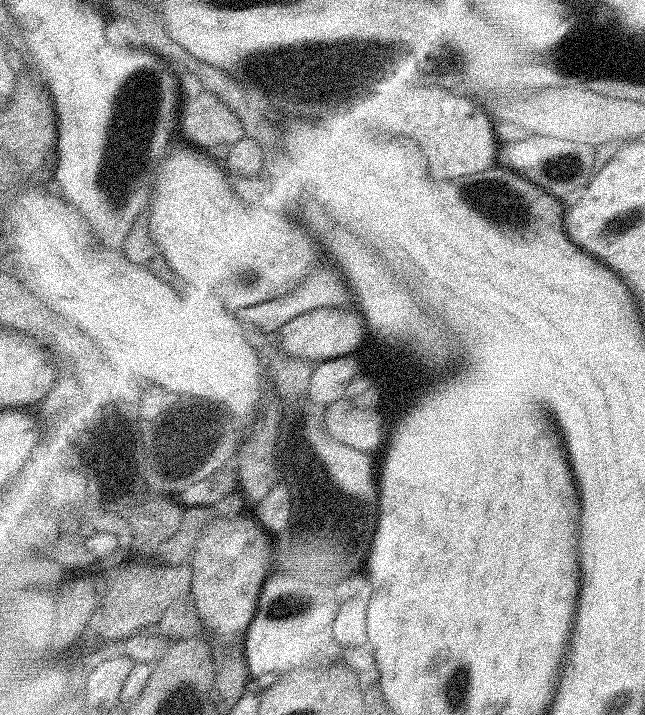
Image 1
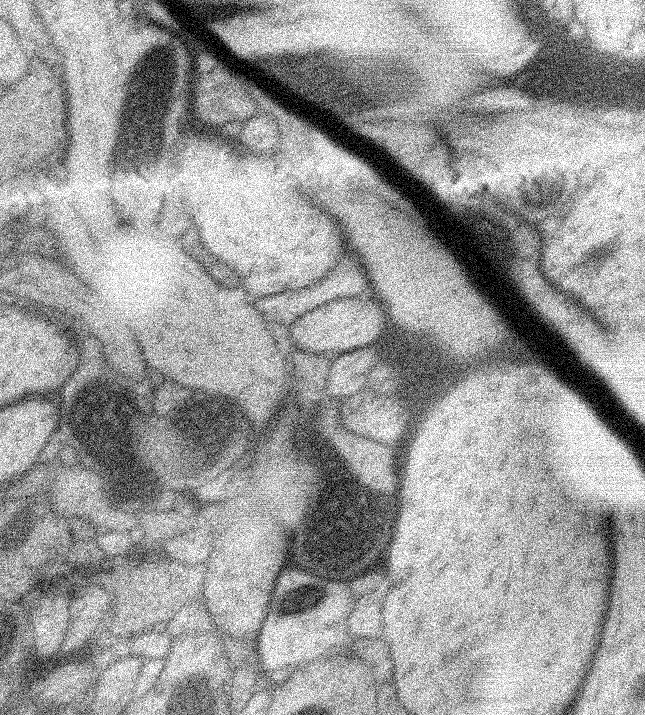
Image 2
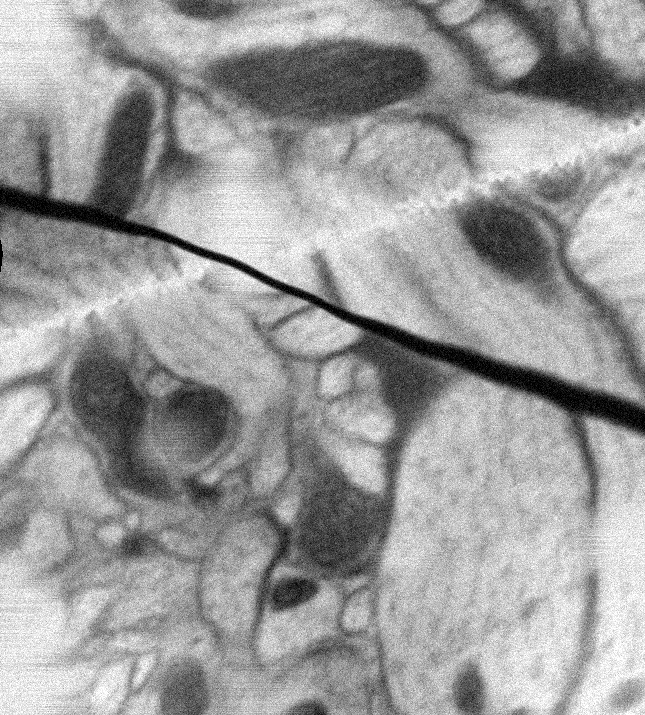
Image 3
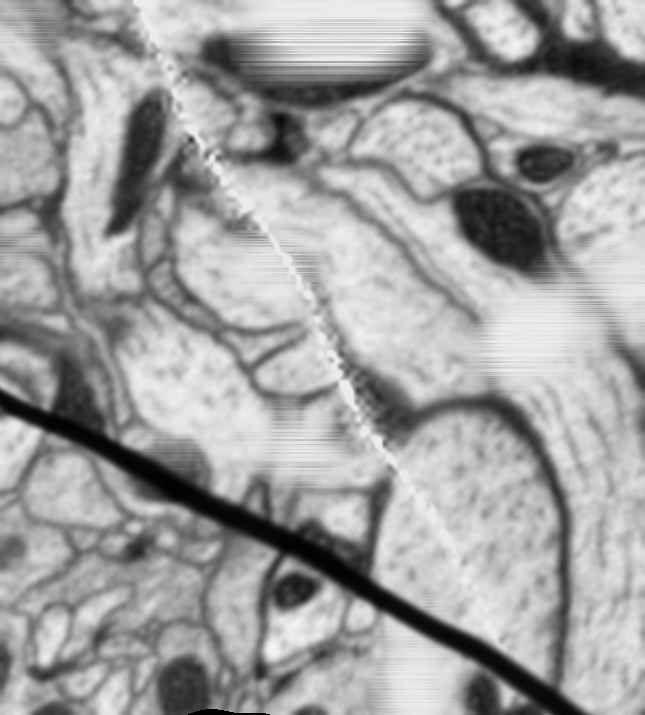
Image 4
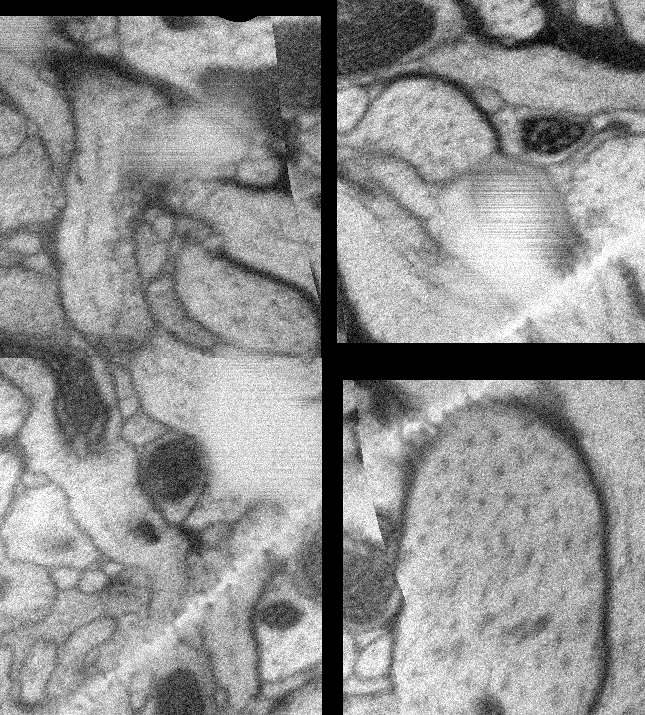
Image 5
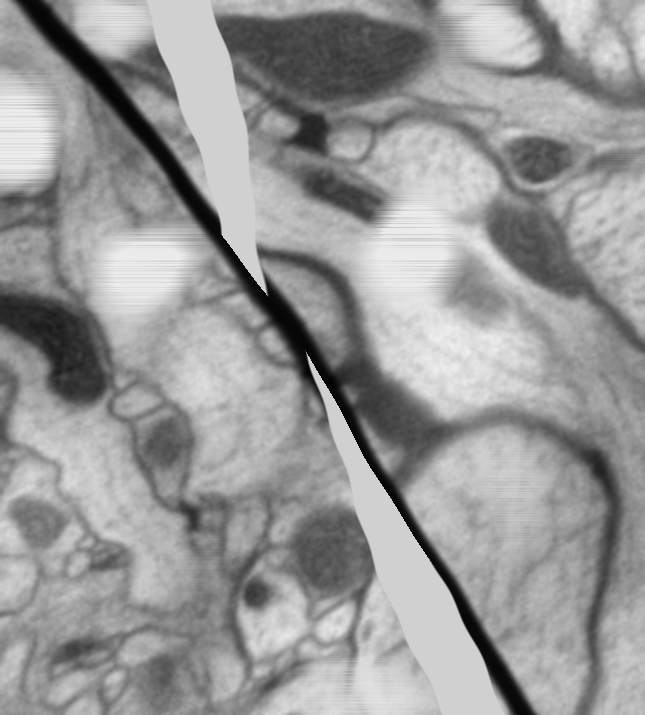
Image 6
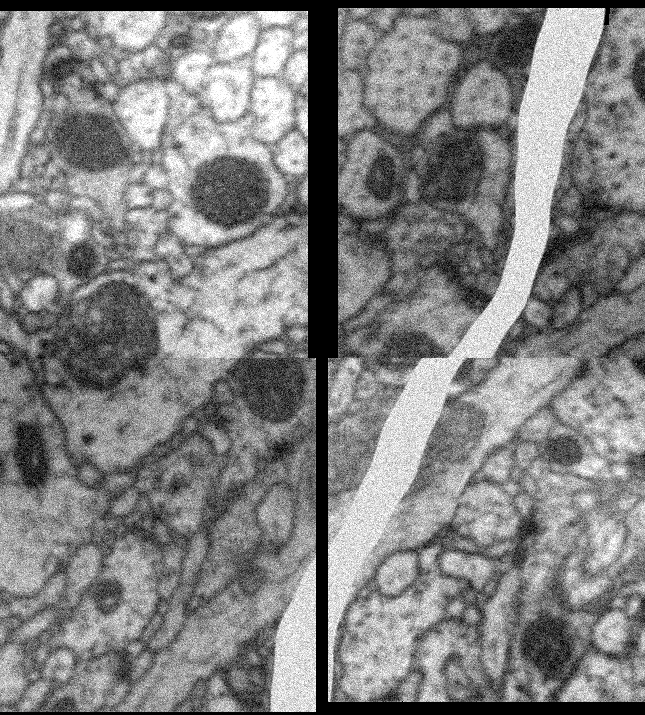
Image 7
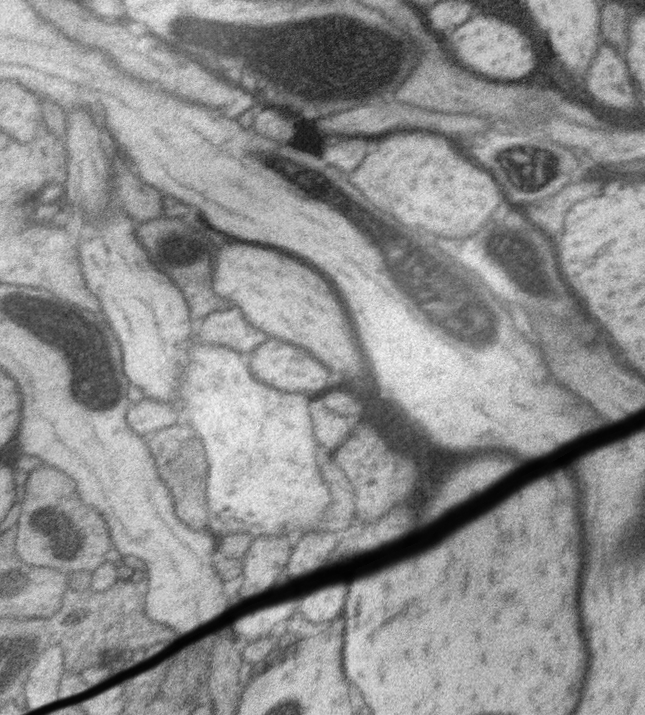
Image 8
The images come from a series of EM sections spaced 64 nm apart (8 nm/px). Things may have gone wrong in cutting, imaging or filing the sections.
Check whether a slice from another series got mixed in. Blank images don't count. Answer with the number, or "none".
7

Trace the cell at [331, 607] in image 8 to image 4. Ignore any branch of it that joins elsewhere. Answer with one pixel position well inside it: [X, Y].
[363, 616]

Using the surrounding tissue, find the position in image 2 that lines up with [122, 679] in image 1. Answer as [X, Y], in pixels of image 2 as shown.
[134, 677]

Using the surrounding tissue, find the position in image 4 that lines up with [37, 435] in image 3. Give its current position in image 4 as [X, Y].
[37, 452]

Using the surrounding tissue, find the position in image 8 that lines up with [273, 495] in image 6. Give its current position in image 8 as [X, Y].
[291, 525]

